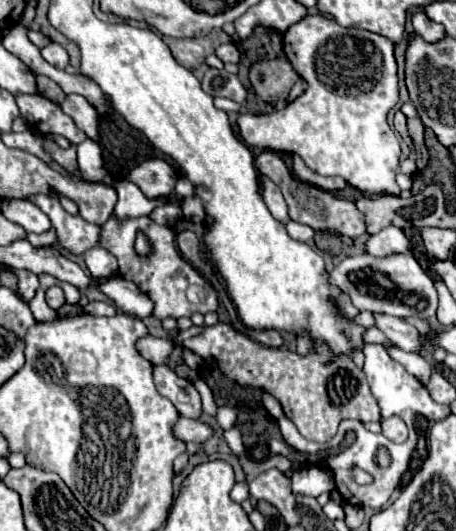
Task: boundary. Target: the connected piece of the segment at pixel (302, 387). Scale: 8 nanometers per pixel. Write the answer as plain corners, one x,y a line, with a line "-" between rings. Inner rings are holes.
217,322
205,328
201,336
183,342
189,350
203,358
213,356
219,370
241,386
253,386
269,392
285,410
285,416
297,426
297,430
313,442
329,442
341,420
355,418
361,422
379,422
381,408
373,398
365,372
355,366
355,362
345,354
335,354
323,340
315,340
313,348
301,356
299,352
269,348
243,334
239,334
231,324
-
207,342
209,346
203,346

